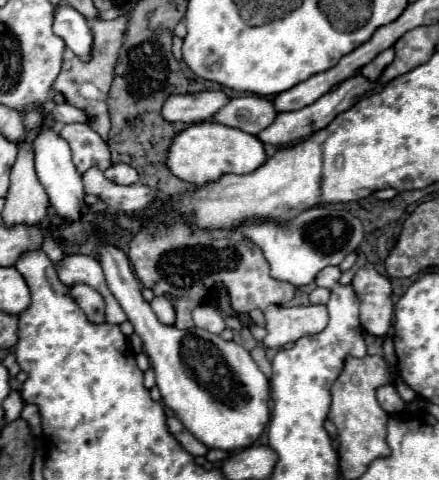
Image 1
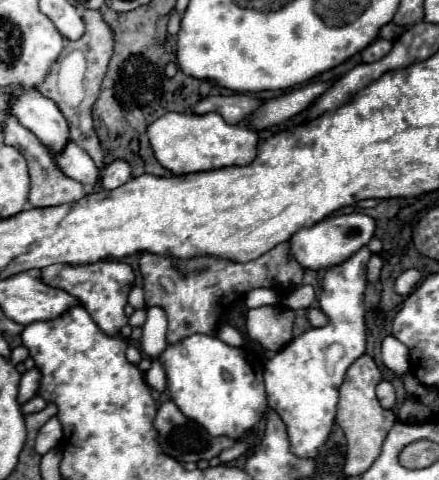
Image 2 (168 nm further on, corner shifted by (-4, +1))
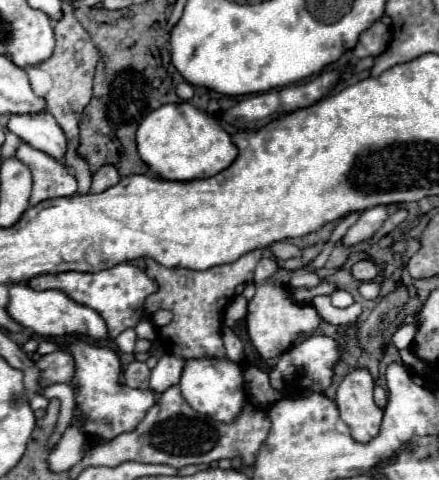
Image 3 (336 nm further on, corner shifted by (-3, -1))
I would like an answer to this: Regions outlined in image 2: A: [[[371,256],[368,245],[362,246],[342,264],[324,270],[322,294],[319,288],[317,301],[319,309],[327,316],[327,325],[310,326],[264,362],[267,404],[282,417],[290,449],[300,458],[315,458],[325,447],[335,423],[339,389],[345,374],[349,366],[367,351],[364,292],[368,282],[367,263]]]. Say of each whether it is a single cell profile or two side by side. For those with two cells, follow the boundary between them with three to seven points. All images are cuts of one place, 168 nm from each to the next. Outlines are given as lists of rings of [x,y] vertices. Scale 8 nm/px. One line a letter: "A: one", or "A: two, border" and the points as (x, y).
A: one

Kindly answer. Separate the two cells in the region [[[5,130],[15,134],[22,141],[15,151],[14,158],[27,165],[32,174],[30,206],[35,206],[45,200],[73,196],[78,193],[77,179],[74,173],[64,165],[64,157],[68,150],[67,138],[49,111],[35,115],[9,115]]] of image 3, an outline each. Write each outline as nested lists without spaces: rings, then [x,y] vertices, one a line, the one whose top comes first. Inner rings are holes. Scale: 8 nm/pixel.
[[[49,111],[35,115],[9,115],[5,130],[64,164],[68,141]]]
[[[22,141],[15,151],[14,158],[27,165],[32,174],[30,206],[78,193],[78,182],[74,173],[42,150],[32,148],[30,144]]]

